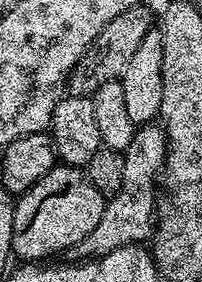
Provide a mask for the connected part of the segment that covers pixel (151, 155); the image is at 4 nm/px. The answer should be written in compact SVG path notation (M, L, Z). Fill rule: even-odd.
M159 124L141 125L136 130L134 139L130 139L130 147L124 149L122 163L122 187L114 197L107 198L102 219L98 219L98 227L86 235L70 250L76 259L101 257L110 251L118 251L118 247L139 245L147 242L154 232L154 218L158 213L158 178L164 168L164 160L168 154L168 139L164 136Z

